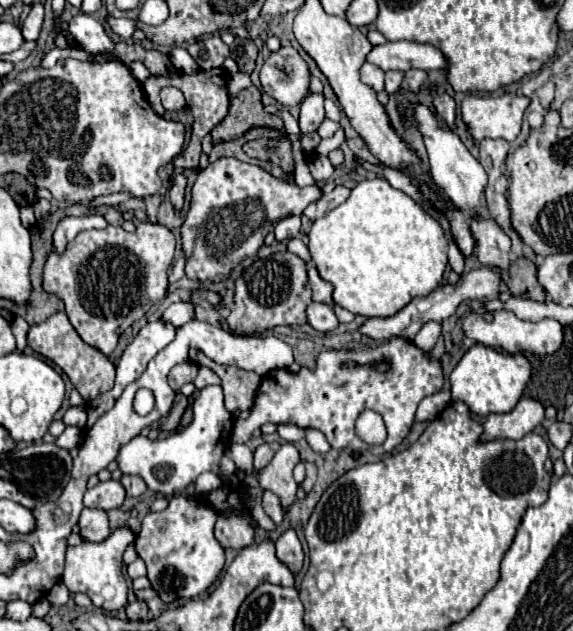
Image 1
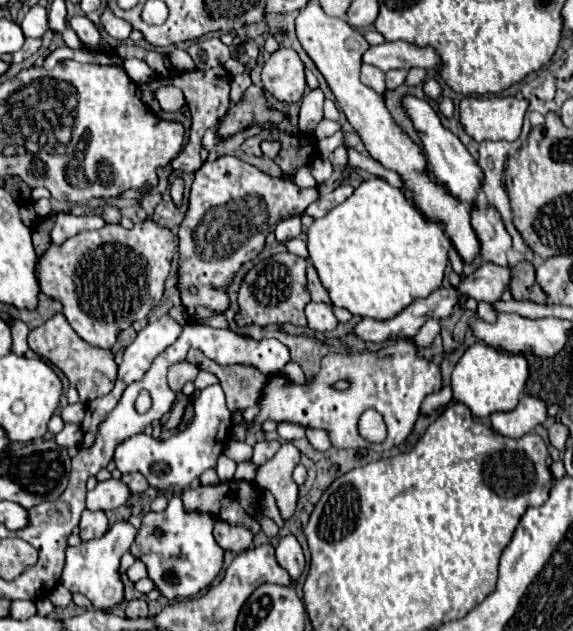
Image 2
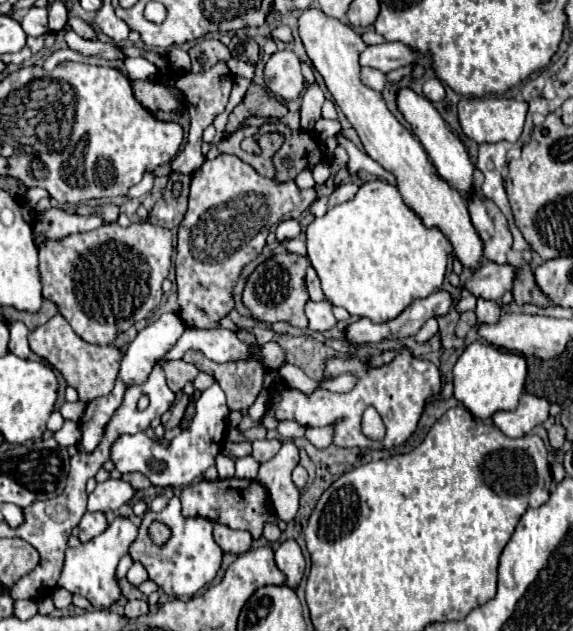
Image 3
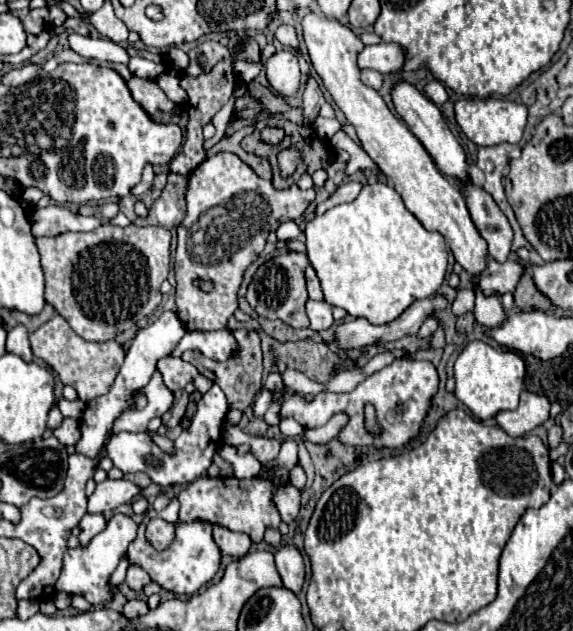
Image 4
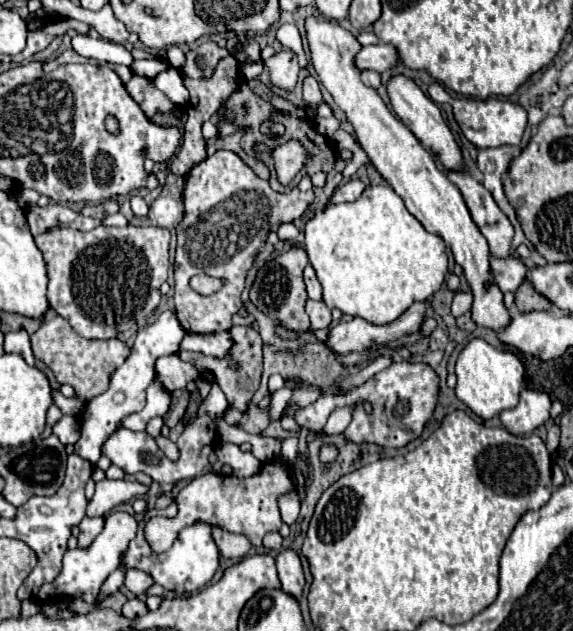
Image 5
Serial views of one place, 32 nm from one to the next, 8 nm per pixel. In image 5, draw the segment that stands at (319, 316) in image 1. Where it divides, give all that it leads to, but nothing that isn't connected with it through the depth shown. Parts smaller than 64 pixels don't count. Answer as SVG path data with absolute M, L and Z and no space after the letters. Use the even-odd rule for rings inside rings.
M308 300L306 302L306 314L310 316L312 322L312 330L320 330L320 328L328 328L332 324L332 312L324 302L314 302Z

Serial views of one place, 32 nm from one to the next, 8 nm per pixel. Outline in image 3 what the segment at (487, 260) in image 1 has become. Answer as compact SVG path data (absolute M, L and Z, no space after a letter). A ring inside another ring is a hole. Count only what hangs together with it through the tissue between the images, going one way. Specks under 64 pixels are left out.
M474 196L468 202L472 224L484 242L484 258L496 264L506 264L506 252L512 246L512 234L508 230L504 214L490 200Z

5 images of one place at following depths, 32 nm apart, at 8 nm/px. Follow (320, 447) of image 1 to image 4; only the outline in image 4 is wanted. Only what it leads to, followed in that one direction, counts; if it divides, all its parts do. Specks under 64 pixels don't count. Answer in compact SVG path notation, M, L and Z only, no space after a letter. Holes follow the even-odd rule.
M338 414L338 416L334 416L326 426L320 426L320 428L308 428L304 436L306 436L310 442L314 442L314 444L326 446L326 444L338 434L338 430L340 430L346 422L348 422L348 416L346 416L346 414Z

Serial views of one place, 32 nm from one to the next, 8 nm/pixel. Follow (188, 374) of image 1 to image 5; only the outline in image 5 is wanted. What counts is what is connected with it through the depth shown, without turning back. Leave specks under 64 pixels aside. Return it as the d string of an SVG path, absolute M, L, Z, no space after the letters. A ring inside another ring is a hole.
M176 354L156 360L156 374L168 392L182 390L190 380L198 378L198 370L190 362L182 362Z

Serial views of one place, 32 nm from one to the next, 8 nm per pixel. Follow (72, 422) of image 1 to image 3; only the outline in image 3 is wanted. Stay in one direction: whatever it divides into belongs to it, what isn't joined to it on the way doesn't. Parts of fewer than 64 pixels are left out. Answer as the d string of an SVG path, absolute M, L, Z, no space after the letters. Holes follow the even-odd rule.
M76 402L76 406L62 406L60 414L64 420L72 420L72 422L80 422L80 416L84 416L84 402Z

